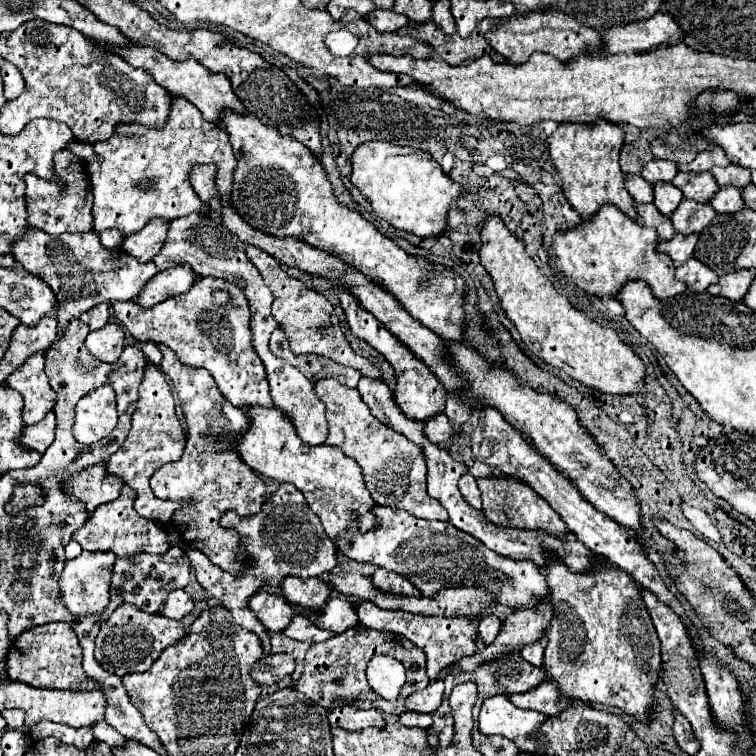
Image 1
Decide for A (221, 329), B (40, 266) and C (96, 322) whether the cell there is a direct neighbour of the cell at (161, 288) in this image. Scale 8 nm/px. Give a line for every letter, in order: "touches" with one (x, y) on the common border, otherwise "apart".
A: touches (167, 298)
B: touches (144, 285)
C: apart

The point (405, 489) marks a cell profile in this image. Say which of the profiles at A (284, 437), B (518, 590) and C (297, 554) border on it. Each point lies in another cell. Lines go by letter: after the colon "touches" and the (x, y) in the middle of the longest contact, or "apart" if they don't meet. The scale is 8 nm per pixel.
A: touches (360, 468)
B: touches (412, 513)
C: apart

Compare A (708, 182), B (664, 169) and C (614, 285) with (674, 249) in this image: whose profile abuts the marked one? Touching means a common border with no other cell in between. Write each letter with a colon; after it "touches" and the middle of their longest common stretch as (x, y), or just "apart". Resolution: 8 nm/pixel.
A: apart
B: apart
C: touches (664, 253)

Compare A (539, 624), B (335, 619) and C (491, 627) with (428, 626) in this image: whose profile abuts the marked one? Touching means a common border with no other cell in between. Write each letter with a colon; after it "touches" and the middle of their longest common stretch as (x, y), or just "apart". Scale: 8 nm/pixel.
A: touches (467, 656)
B: touches (356, 614)
C: touches (477, 630)

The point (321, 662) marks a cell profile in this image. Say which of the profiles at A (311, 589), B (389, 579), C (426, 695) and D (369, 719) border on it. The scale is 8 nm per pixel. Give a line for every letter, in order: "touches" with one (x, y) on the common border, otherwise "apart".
A: apart
B: apart
C: touches (410, 694)
D: touches (358, 708)

